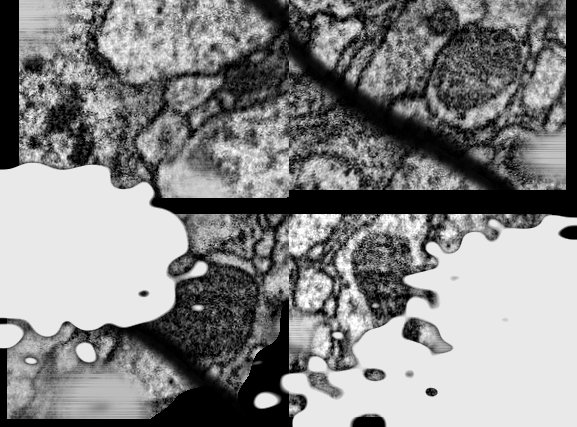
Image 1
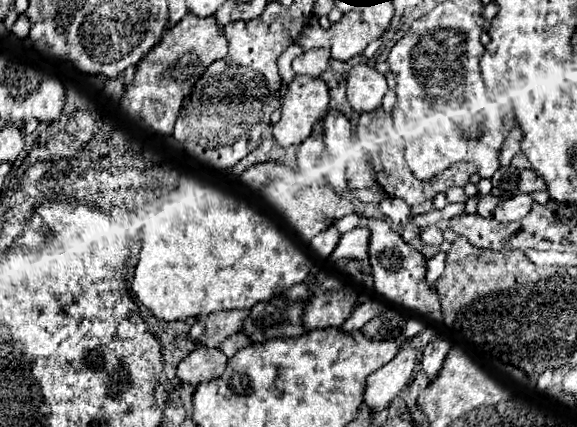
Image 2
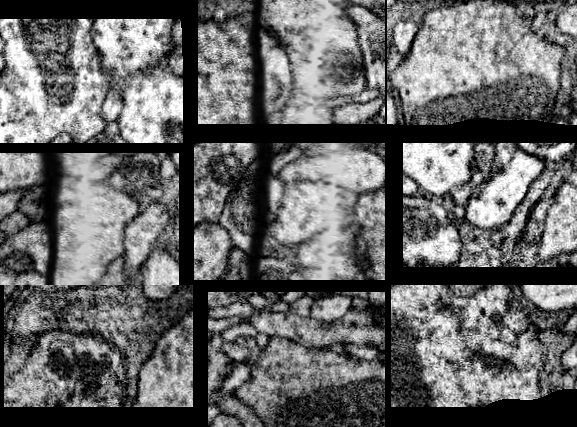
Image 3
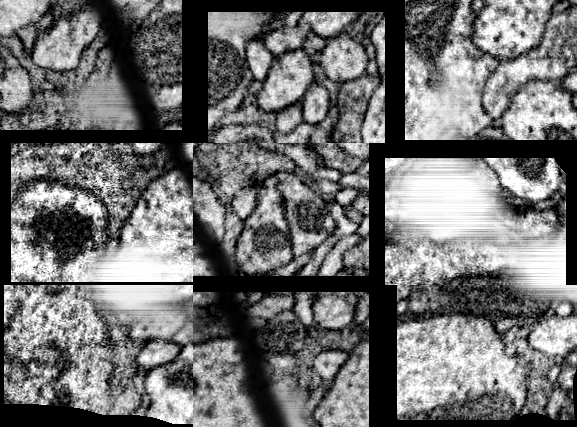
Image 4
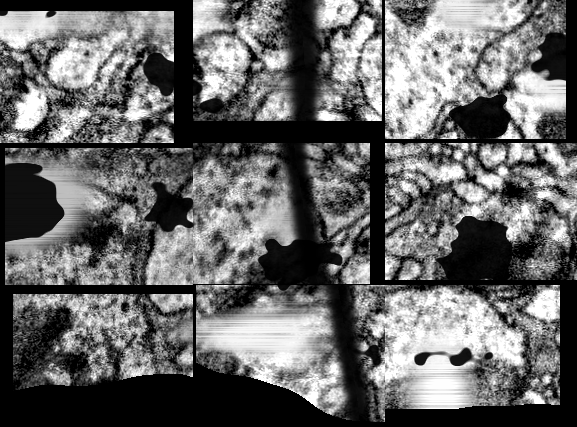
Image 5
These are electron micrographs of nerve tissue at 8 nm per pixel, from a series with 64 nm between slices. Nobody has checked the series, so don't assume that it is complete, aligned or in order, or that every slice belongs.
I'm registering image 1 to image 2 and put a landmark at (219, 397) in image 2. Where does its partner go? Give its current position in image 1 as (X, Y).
(177, 172)

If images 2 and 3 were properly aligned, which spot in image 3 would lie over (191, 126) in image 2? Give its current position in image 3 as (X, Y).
(236, 217)

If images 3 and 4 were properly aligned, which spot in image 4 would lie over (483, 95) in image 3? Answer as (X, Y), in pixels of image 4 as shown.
(445, 412)

